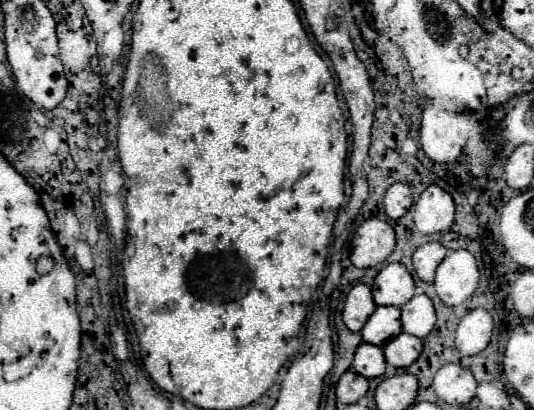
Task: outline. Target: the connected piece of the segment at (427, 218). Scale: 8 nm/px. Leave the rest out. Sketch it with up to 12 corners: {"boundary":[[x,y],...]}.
{"boundary":[[436,184],[414,204],[424,235],[449,230],[452,196]]}

